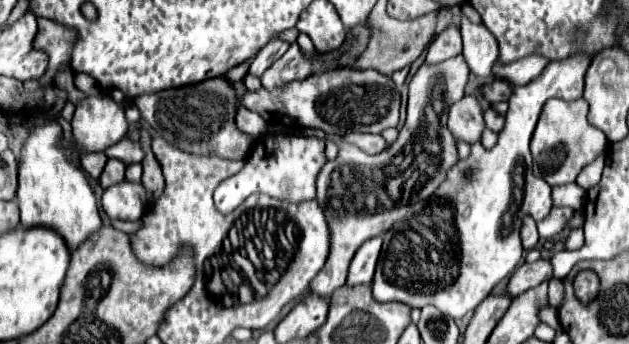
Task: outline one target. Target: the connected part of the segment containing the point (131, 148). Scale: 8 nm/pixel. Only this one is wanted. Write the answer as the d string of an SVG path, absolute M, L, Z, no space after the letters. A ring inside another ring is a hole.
M130 138L120 140L118 144L106 148L104 154L106 154L108 158L118 158L118 160L122 160L124 164L134 164L134 162L142 162L142 160L144 160L142 144L140 144L140 142L132 142Z

